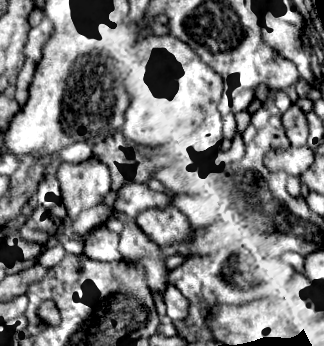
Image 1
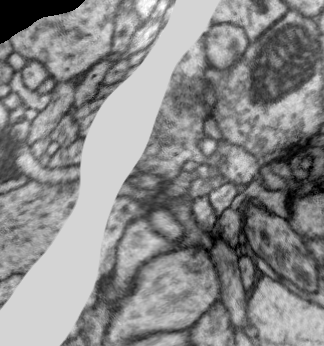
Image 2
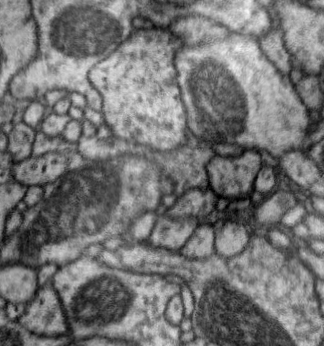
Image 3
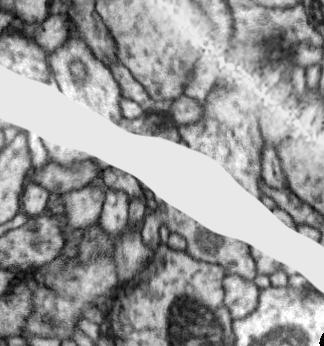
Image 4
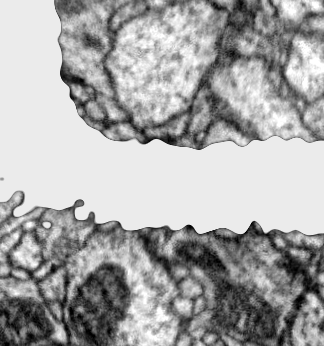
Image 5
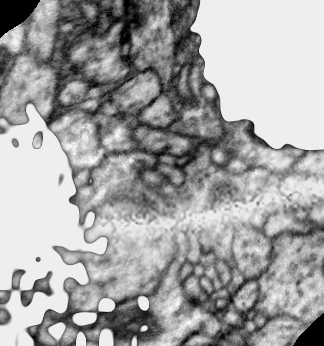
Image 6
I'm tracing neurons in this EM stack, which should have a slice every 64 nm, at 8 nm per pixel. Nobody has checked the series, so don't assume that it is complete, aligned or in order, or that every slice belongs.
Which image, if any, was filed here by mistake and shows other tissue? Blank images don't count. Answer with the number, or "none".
none

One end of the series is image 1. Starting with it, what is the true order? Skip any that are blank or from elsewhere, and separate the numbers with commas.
1, 3, 6, 5, 4, 2

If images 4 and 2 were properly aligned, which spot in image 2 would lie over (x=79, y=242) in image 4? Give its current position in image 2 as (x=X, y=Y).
(x=252, y=203)

